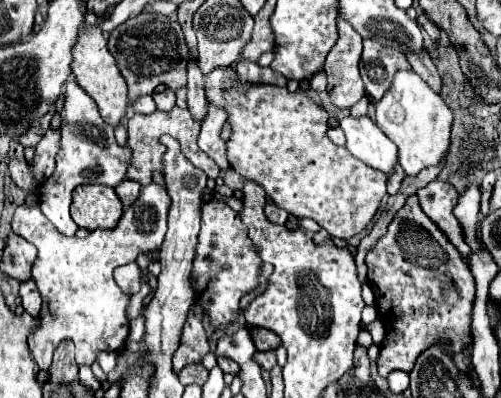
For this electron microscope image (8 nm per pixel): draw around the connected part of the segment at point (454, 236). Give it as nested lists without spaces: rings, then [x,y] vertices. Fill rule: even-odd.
[[[434,180],[428,186],[418,190],[420,206],[426,212],[426,216],[430,216],[436,222],[436,226],[458,248],[464,262],[468,262],[472,248],[466,244],[464,228],[458,222],[458,218],[454,216],[454,206],[458,204],[458,196],[460,196],[458,190],[446,180]]]

